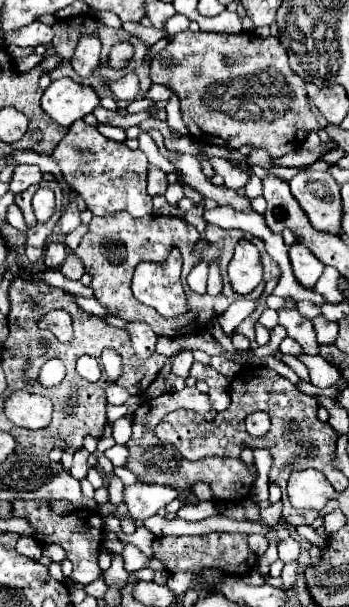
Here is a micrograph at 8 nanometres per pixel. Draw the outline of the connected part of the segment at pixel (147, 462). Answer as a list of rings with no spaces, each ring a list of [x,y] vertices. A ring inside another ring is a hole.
[[[194,386],[192,388],[184,388],[180,392],[164,392],[158,398],[148,398],[140,404],[140,408],[134,412],[132,418],[132,436],[126,444],[128,448],[128,460],[124,464],[124,468],[128,468],[132,474],[136,474],[136,478],[140,482],[146,484],[164,484],[170,486],[178,492],[178,498],[182,502],[186,502],[194,492],[194,484],[196,482],[204,482],[212,488],[212,496],[214,502],[218,504],[242,504],[244,500],[250,498],[250,492],[254,488],[256,482],[256,474],[250,470],[248,464],[244,464],[240,458],[220,458],[220,456],[210,456],[210,458],[202,458],[196,462],[190,462],[186,458],[182,458],[178,452],[172,450],[172,446],[164,446],[160,438],[156,438],[156,426],[158,422],[178,410],[178,408],[194,408],[194,412],[198,412],[200,416],[216,416],[216,410],[210,406],[210,398],[208,394],[198,392]]]

